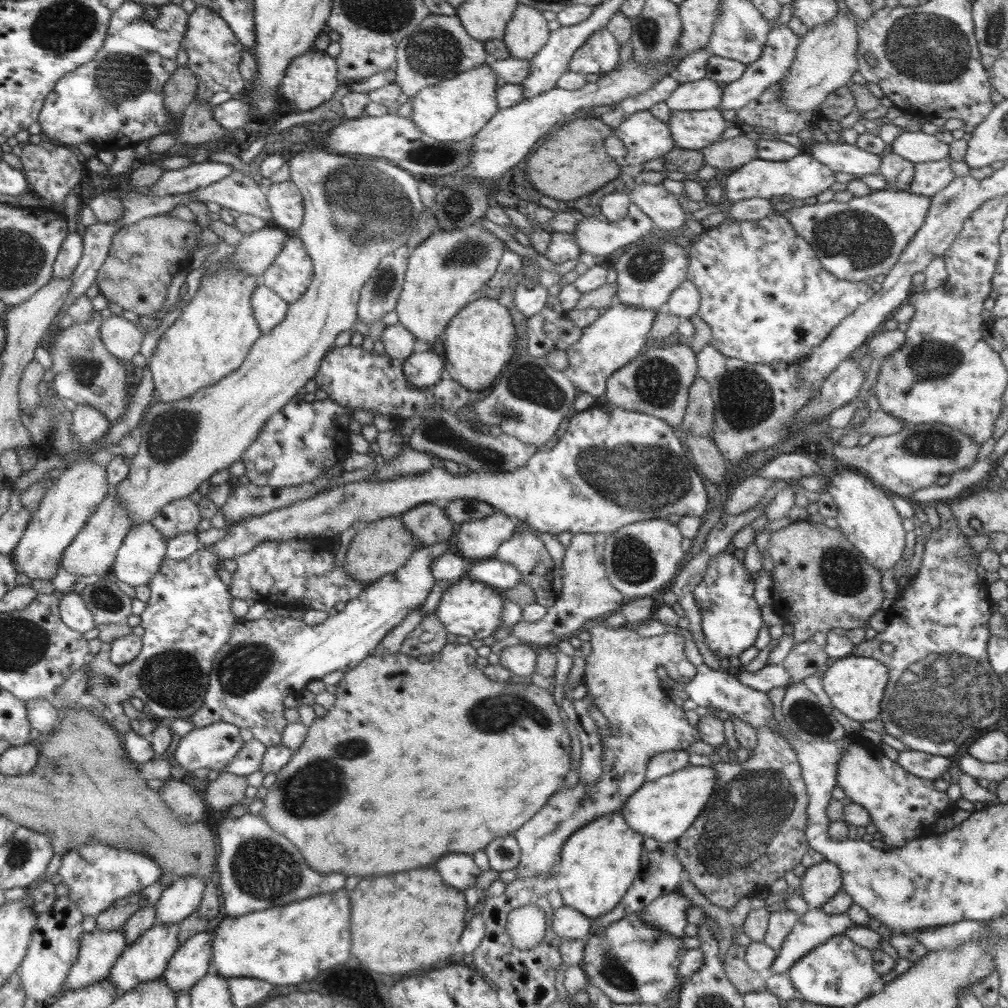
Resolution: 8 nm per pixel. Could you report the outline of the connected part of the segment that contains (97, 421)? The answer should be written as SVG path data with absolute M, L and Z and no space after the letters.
M80 403L72 412L73 421L69 424L69 430L76 436L74 444L78 446L90 446L98 438L104 437L110 428L106 416L92 406Z

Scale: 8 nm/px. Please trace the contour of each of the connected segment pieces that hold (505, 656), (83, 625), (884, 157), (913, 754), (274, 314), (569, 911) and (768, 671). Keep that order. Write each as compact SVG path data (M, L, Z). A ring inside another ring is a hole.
M524 643L509 646L500 653L499 664L513 674L513 680L529 681L536 668L536 653Z
M74 590L60 595L58 604L60 618L66 626L82 634L87 634L95 629L95 620L86 608L80 591Z
M886 146L881 152L881 162L883 166L880 173L889 182L885 188L892 190L905 190L914 180L915 163L902 158L891 150L891 146Z
M910 749L899 752L897 763L914 776L933 781L950 769L948 757L935 756Z
M262 284L256 287L256 291L252 291L250 304L252 304L252 314L262 333L270 332L284 319L289 305L273 290Z
M566 905L554 911L550 925L560 940L586 940L592 926L590 918Z
M765 665L762 669L756 672L748 672L740 670L736 674L736 680L742 682L748 688L754 688L758 692L768 693L772 688L778 686L788 686L790 683L790 674L780 665Z

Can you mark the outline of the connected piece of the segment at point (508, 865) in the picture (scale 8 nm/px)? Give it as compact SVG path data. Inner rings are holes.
M513 835L494 838L483 851L488 856L490 868L496 872L512 870L520 862L520 848Z

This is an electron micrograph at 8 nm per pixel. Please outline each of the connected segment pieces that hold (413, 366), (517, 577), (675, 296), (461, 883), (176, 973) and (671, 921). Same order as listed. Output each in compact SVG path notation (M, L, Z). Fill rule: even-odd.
M431 350L412 352L402 364L403 374L406 376L408 386L429 389L446 374L447 367L442 356Z
M496 558L483 559L478 564L470 564L463 578L484 583L502 591L522 583L522 574L508 562Z
M687 278L672 292L666 304L662 304L659 310L679 317L689 319L698 312L701 303L701 294L698 287Z
M450 854L438 860L436 864L442 880L458 890L474 887L477 876L481 873L471 856L466 854Z
M200 932L190 936L178 946L161 980L176 995L189 992L204 976L211 972L211 940L213 932Z
M677 891L659 896L656 900L646 904L638 913L644 921L652 927L666 931L677 937L684 937L684 928L687 926L686 910L692 903Z

